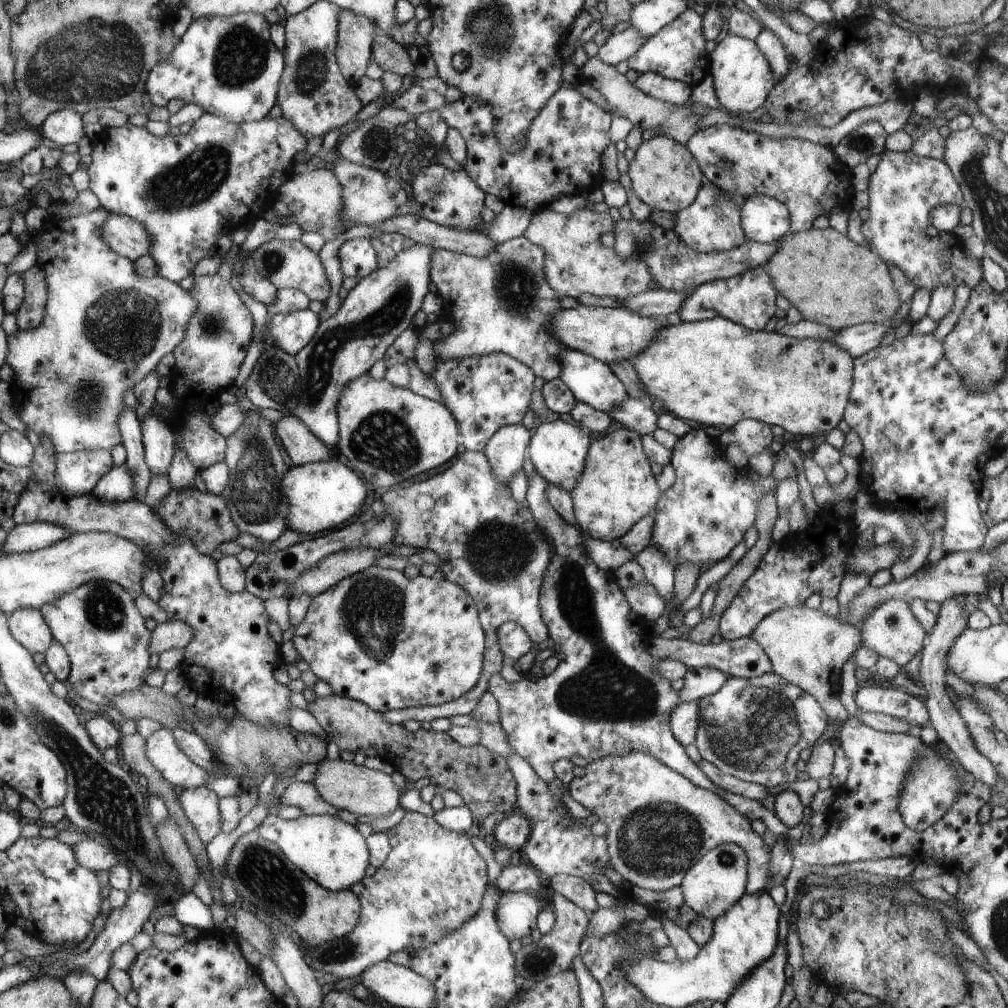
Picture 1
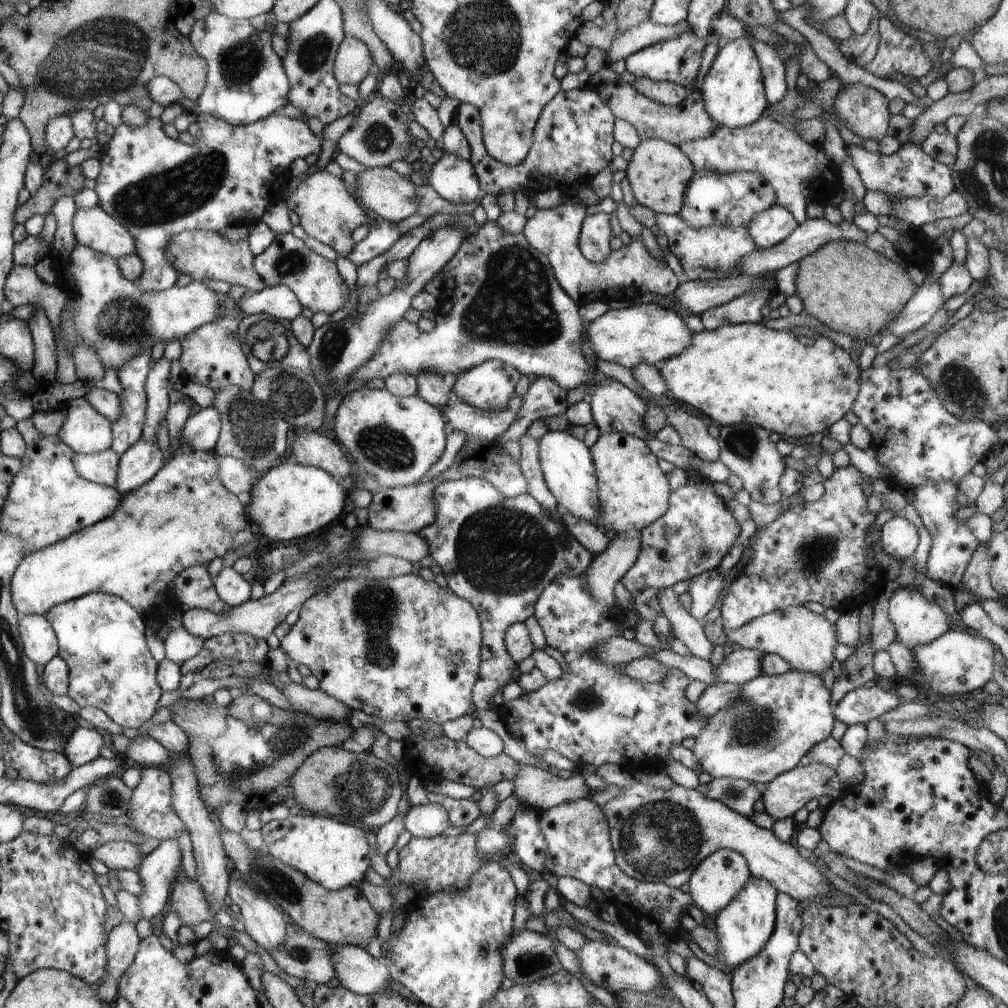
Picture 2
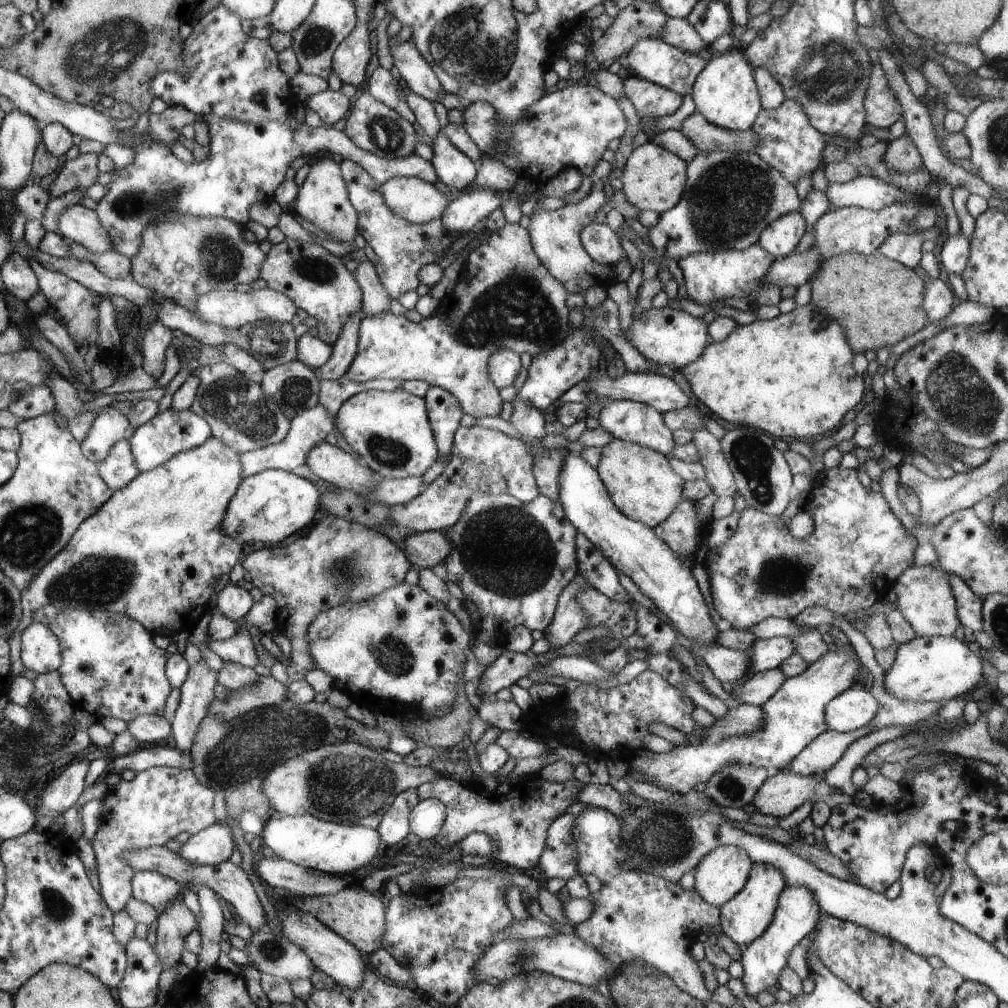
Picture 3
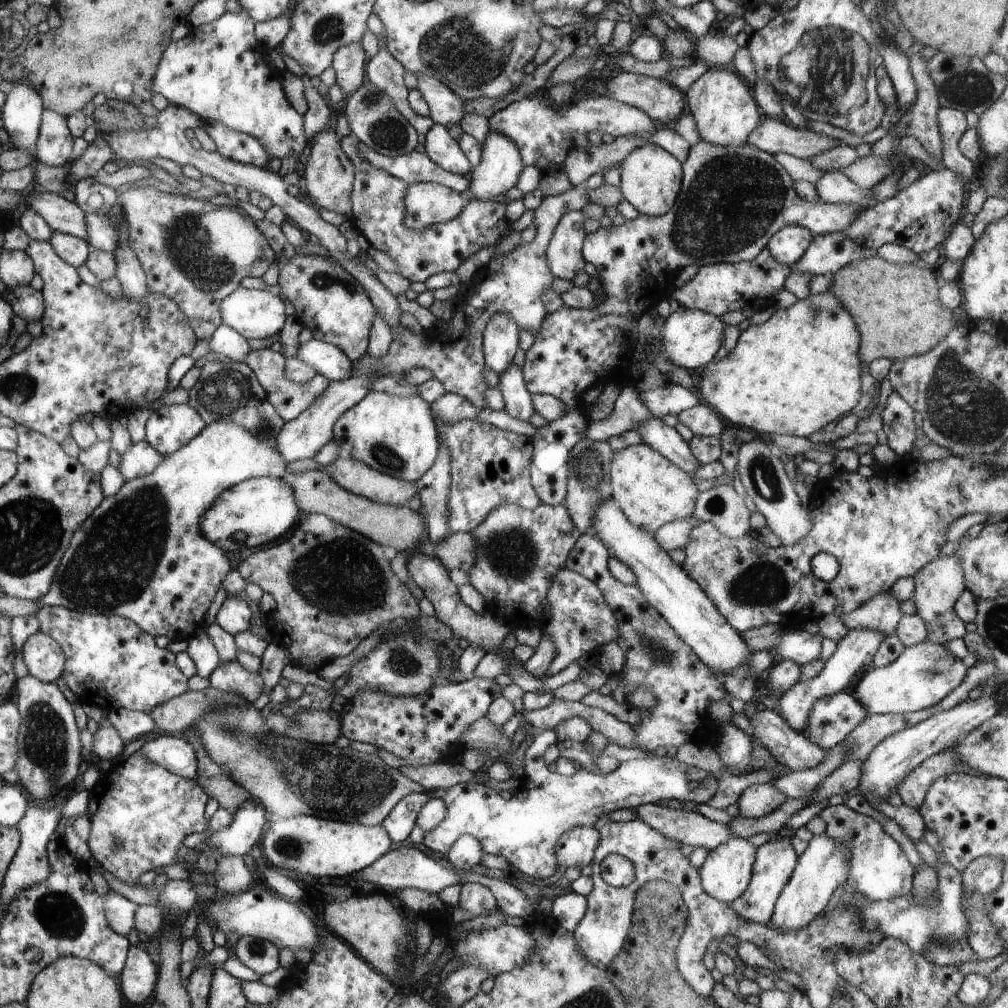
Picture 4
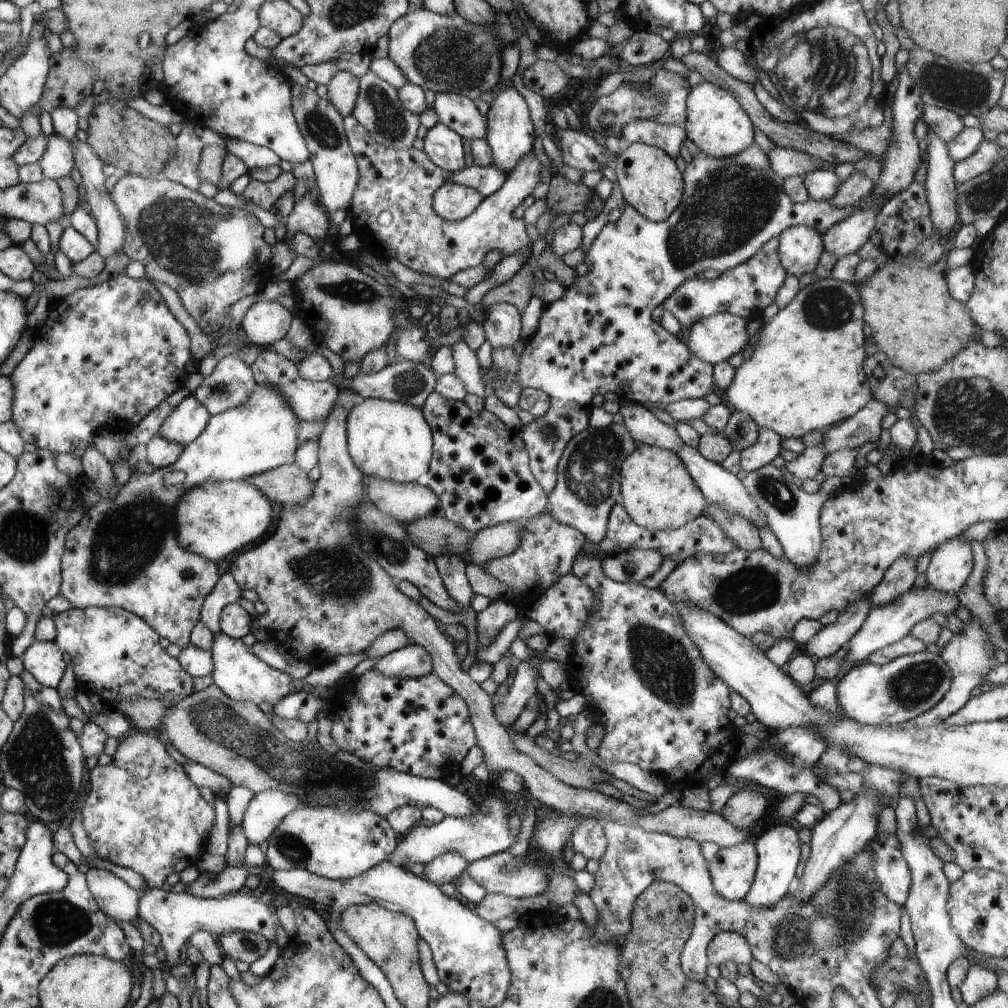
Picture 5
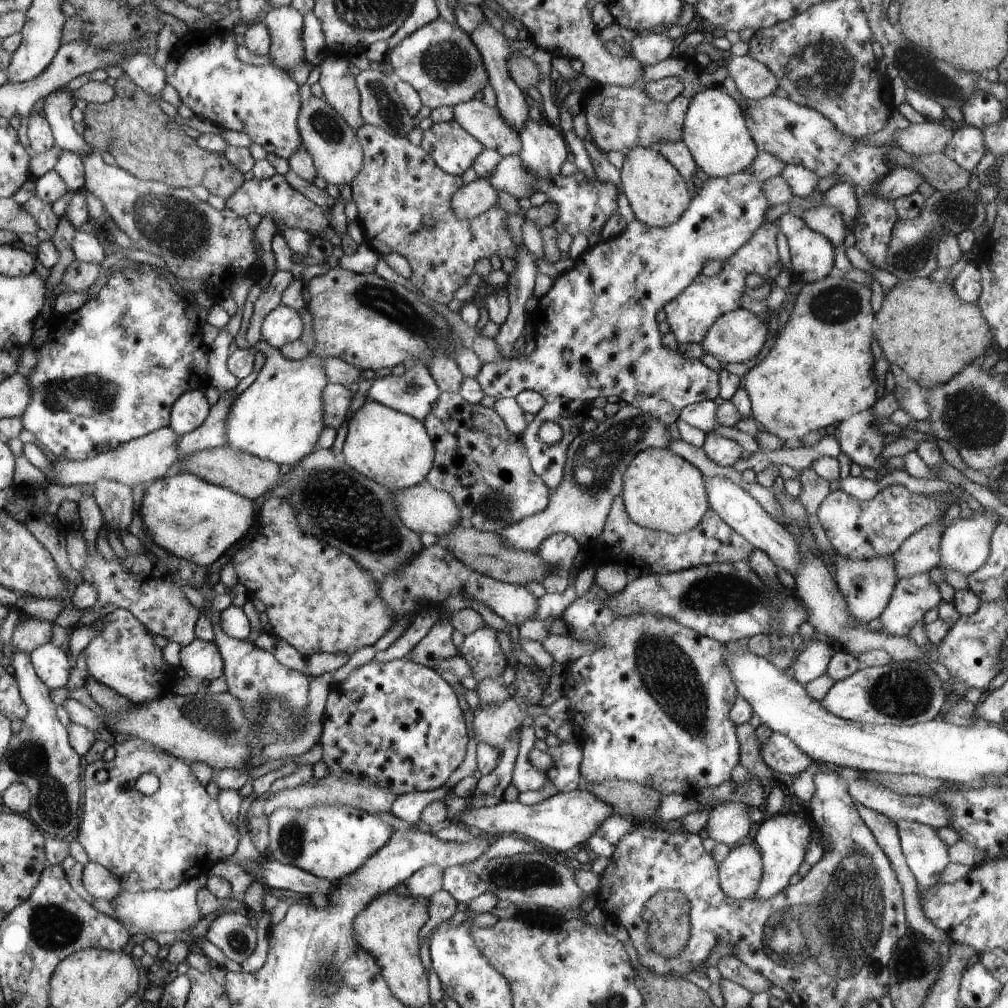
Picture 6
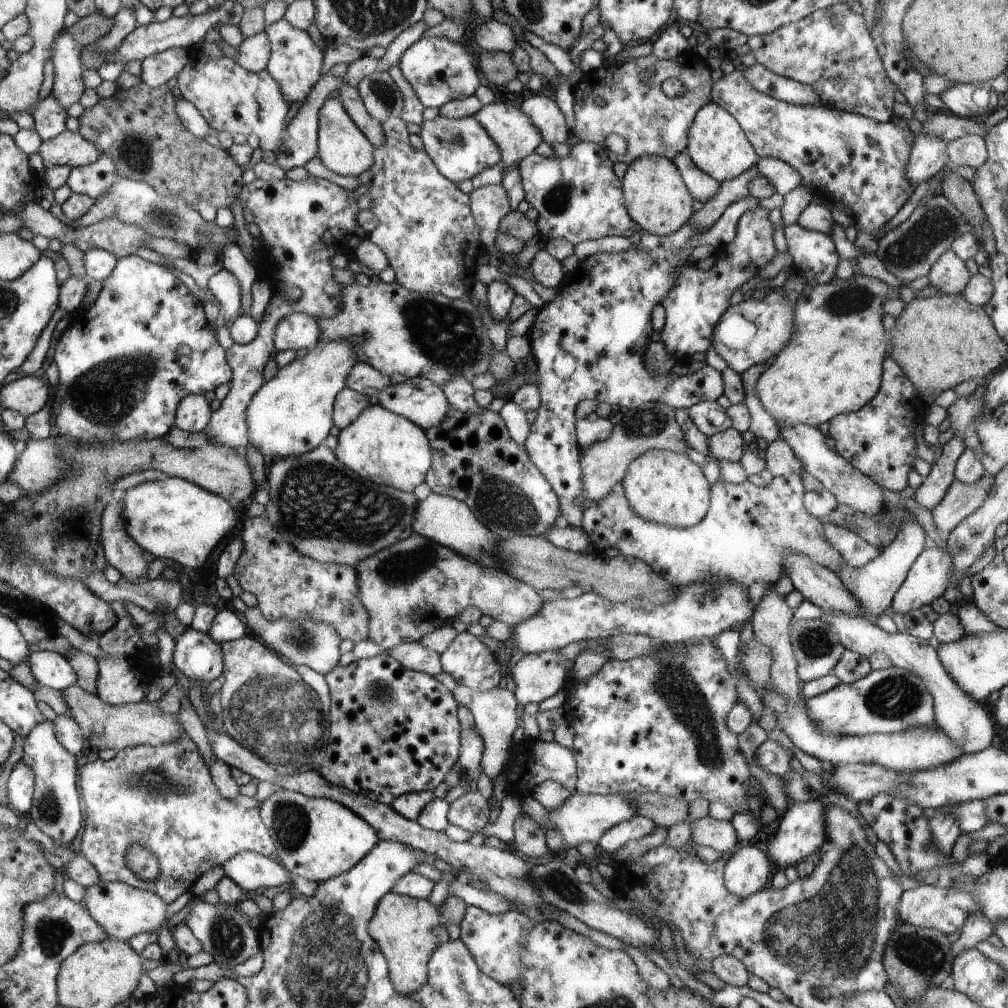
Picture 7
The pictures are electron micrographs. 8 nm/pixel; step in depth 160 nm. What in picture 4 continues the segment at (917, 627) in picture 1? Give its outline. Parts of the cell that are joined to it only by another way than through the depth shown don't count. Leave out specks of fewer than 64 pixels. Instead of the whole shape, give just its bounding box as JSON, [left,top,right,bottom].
[912,555,968,645]

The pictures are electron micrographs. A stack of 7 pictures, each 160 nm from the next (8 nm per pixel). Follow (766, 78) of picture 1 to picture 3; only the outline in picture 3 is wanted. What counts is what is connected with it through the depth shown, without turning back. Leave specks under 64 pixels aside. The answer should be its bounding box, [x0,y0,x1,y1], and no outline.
[690,45,763,131]

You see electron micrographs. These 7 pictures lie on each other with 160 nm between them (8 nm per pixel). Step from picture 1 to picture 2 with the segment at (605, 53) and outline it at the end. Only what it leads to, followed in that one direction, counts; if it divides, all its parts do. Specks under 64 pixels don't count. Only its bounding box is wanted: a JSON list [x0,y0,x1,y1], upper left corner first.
[607,19,690,64]

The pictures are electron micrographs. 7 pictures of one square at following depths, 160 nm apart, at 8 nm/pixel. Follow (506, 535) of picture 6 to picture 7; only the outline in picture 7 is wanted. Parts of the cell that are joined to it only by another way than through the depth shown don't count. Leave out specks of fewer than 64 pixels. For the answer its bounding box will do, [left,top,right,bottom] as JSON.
[580,402,688,510]

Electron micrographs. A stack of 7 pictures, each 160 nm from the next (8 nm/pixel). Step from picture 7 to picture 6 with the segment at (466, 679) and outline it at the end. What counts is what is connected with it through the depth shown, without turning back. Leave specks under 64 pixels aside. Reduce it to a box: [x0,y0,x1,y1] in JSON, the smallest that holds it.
[457,626,509,681]

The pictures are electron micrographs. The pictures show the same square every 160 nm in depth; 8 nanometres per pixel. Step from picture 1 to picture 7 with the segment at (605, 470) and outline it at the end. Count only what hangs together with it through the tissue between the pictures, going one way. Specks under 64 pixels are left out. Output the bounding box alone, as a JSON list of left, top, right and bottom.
[621,450,712,528]

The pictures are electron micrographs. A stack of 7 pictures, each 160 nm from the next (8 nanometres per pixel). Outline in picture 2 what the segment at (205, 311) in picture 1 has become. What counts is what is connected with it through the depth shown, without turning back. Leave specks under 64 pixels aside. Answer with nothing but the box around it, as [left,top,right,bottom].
[179,294,255,391]

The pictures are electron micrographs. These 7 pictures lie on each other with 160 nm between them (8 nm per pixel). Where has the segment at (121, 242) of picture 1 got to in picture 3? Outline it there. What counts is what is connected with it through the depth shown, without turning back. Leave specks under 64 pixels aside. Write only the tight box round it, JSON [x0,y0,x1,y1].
[56,203,112,253]

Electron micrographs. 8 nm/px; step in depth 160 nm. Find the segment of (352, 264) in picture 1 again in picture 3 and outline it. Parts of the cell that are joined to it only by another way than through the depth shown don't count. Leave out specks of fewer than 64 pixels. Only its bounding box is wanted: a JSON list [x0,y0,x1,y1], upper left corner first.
[341,160,457,299]

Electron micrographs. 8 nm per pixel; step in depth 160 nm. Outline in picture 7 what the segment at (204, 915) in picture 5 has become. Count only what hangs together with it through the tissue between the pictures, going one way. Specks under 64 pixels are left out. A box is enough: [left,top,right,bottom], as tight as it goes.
[81,881,172,941]

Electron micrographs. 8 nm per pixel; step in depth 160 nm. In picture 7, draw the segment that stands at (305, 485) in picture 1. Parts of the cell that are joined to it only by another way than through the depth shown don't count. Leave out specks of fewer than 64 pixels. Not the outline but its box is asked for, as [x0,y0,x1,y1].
[121,476,236,570]

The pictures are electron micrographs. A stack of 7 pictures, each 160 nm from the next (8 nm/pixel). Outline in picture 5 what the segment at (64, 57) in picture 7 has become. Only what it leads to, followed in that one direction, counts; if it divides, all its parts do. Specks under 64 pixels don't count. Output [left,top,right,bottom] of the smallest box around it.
[68,139,125,259]

